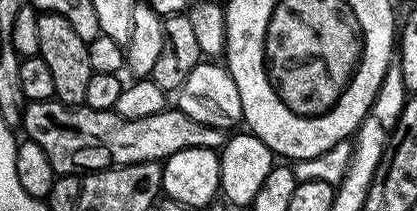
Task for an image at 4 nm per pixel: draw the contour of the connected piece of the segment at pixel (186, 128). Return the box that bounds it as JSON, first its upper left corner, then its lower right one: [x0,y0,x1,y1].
[20,100,223,174]

